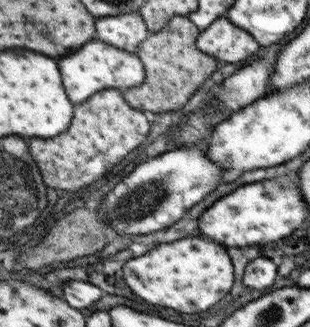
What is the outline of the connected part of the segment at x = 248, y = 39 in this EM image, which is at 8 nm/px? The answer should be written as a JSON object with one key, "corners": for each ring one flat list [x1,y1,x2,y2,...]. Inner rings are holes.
{"corners":[[226,16,214,20,199,33,197,48,221,62,243,62,259,50,260,44,249,32,235,26]]}

